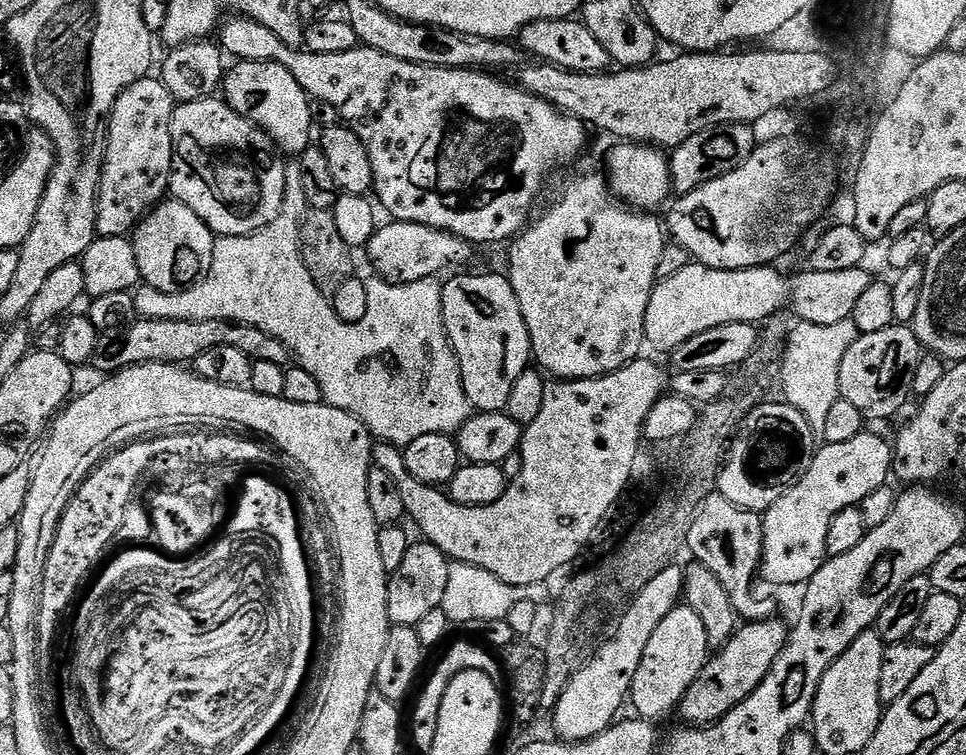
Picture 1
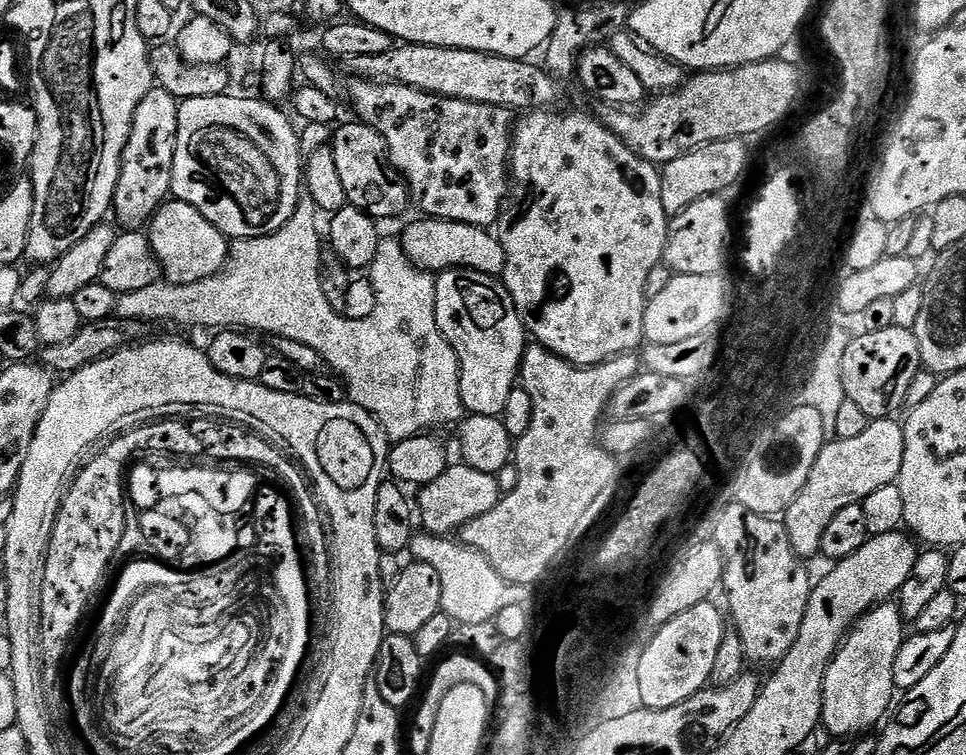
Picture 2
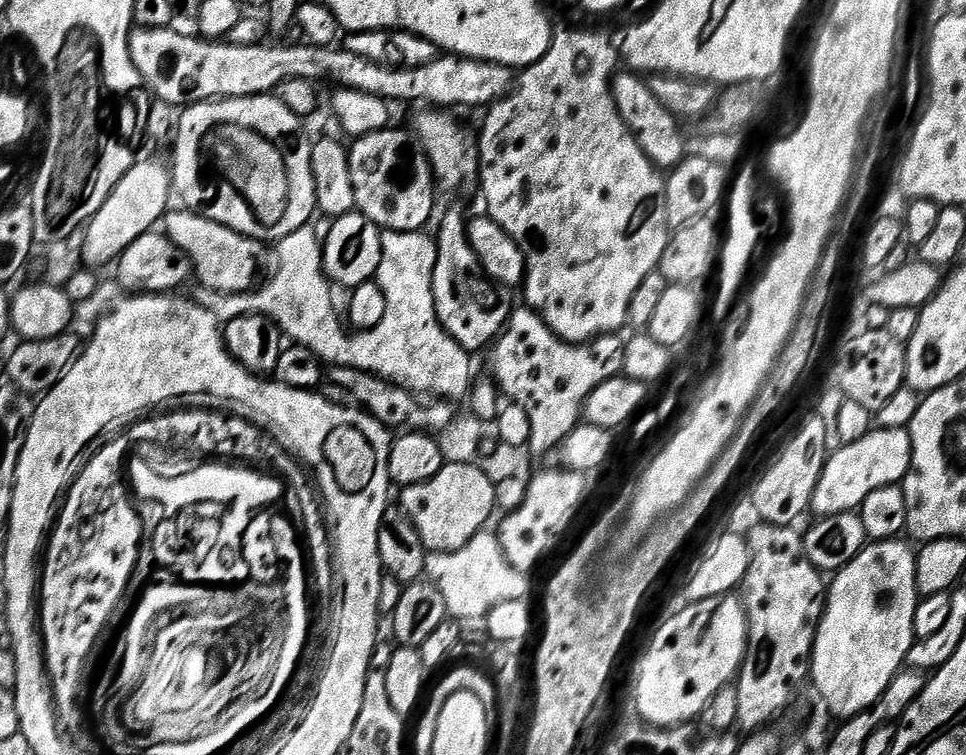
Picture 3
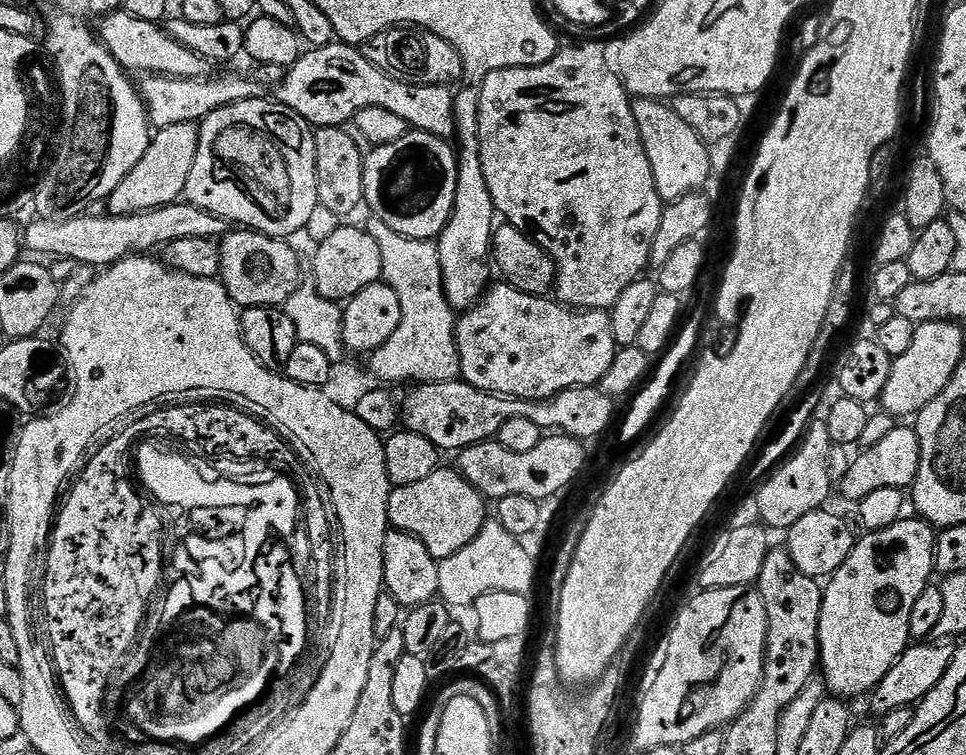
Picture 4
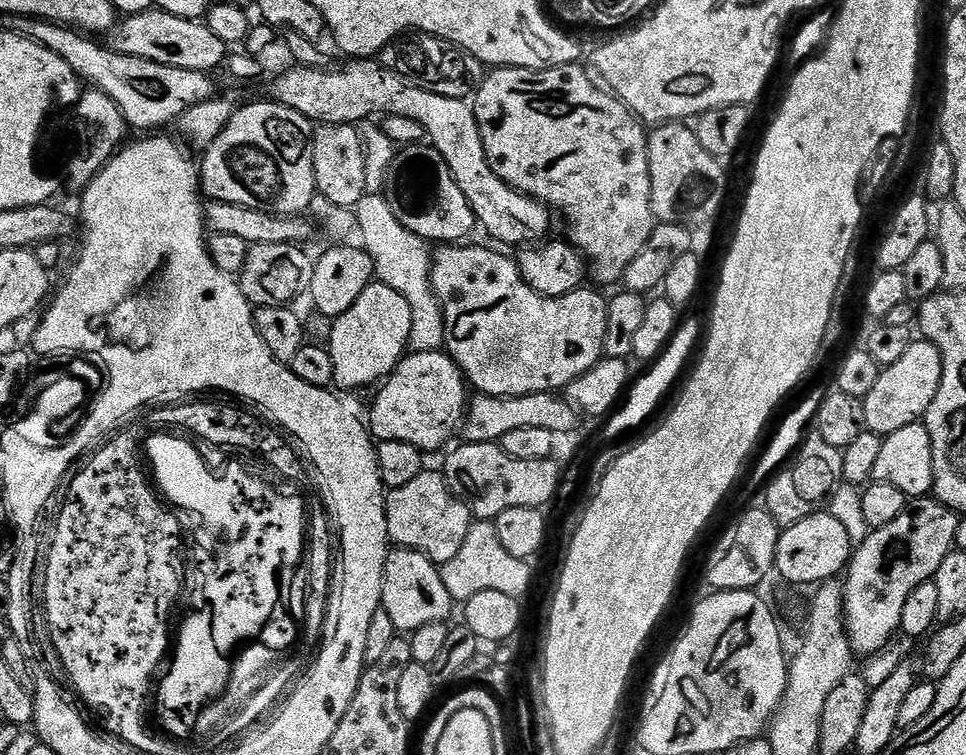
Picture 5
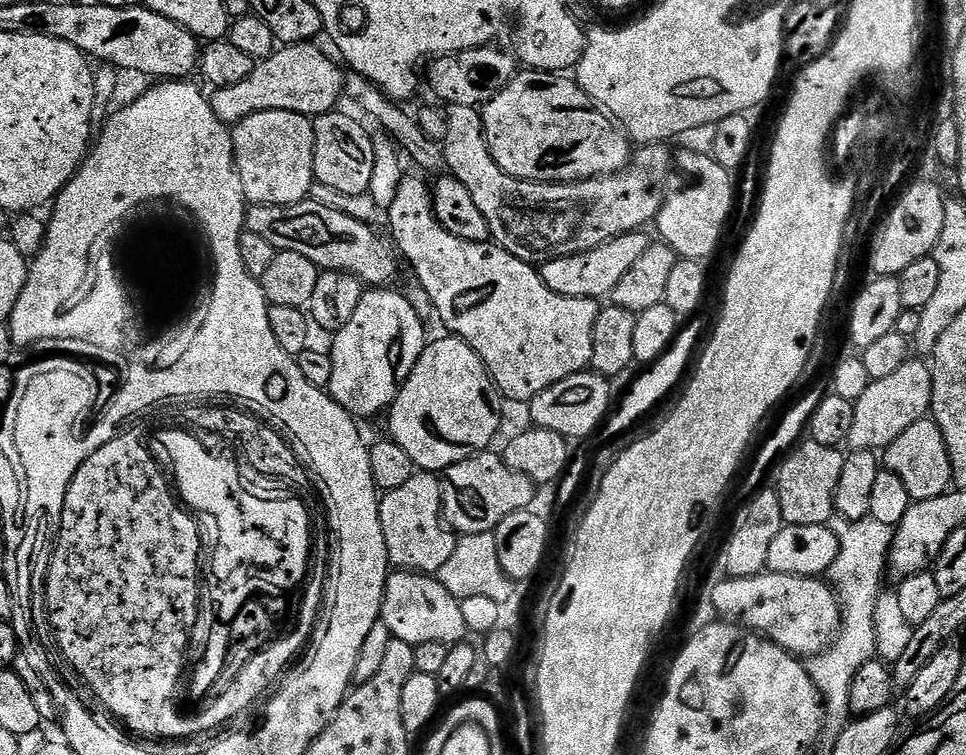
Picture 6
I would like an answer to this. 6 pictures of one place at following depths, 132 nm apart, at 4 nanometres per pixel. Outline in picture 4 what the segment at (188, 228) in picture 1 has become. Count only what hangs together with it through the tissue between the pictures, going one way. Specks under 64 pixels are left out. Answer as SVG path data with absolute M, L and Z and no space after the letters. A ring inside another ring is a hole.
M251 230L229 231L219 241L222 258L219 279L228 289L233 304L241 309L287 305L288 299L300 289L302 283L300 256L288 244L291 243L287 239Z

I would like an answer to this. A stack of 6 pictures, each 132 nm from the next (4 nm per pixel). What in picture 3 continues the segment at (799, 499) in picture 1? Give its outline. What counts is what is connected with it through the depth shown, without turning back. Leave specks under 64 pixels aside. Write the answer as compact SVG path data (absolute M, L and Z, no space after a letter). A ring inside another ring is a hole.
M877 427L866 438L858 438L858 442L841 444L838 451L831 453L824 461L824 469L818 478L818 486L814 486L814 498L811 511L817 517L833 516L843 512L856 512L866 494L874 494L874 490L882 490L887 484L900 484L904 475L912 467L912 433L908 428Z

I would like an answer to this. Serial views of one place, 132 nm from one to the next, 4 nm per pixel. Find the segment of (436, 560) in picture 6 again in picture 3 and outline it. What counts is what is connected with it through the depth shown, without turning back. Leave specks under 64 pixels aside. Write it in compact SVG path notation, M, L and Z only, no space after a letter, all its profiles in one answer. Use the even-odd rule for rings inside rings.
M476 462L445 463L434 478L418 482L399 493L398 507L408 517L414 530L418 530L418 538L422 538L428 552L462 550L462 546L466 546L474 534L489 527L488 519L492 512L497 511L496 480L488 477L478 465Z

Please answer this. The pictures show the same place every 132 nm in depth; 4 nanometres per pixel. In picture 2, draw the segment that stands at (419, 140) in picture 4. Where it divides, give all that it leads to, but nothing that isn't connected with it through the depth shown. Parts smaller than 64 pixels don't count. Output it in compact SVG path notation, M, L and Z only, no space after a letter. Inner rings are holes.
M359 122L343 124L333 131L330 147L342 186L346 189L348 204L380 222L402 215L410 208L408 184L392 164L386 138L382 138L378 130Z

